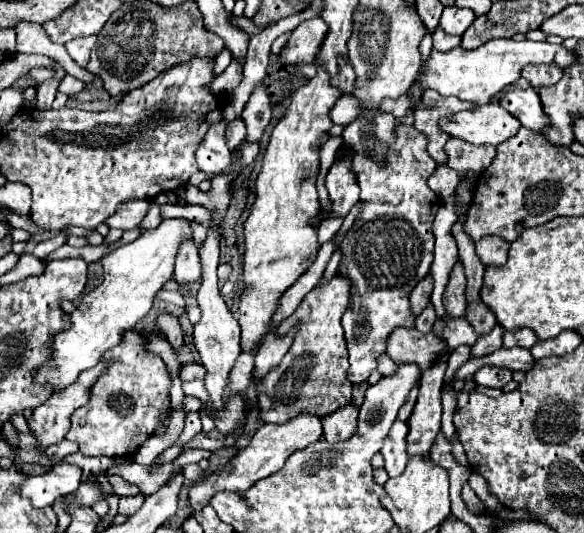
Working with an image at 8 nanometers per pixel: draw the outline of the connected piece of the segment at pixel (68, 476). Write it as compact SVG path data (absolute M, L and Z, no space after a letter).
M59 463L43 475L33 475L23 481L19 495L27 497L35 507L53 505L57 497L77 491L81 483L81 469L73 463Z

